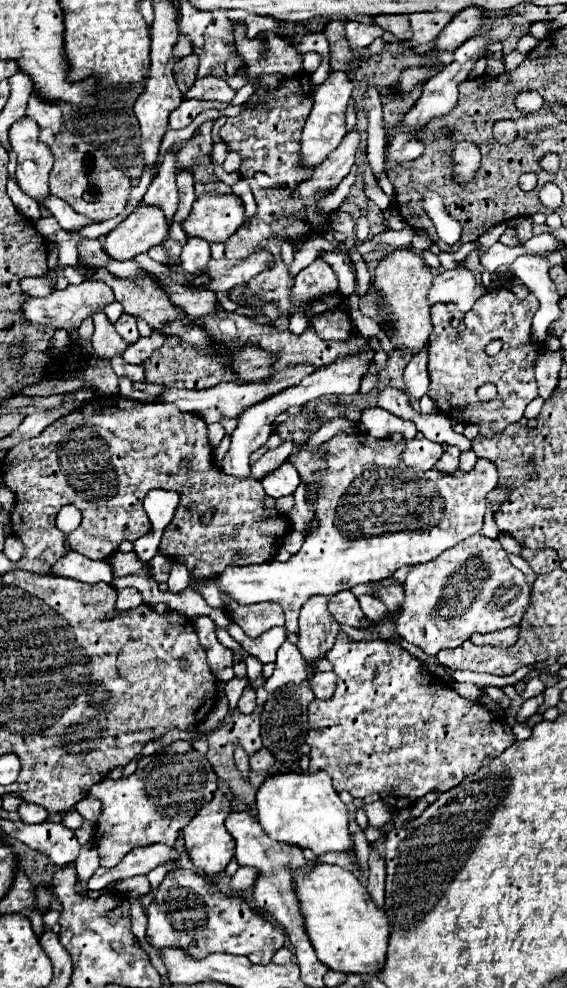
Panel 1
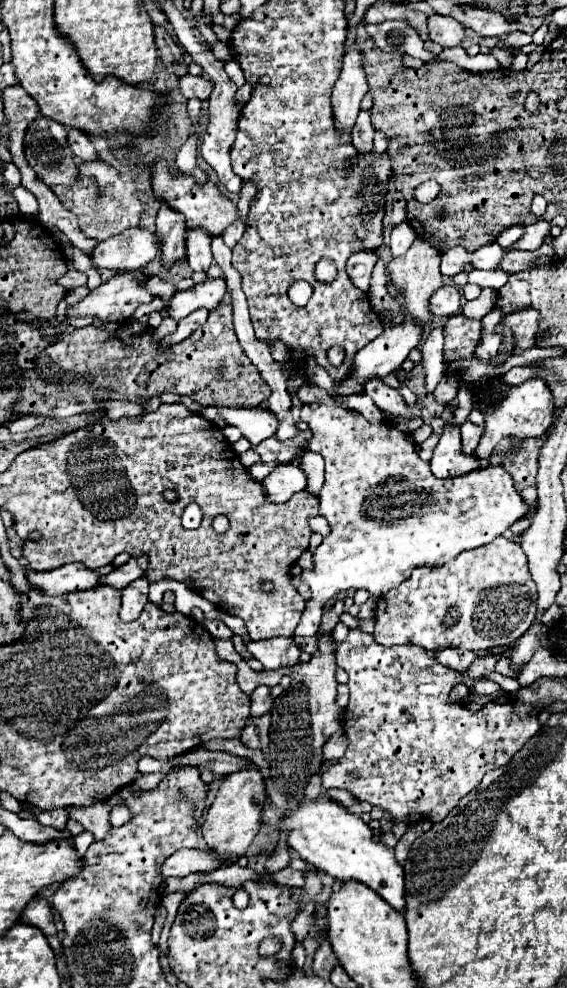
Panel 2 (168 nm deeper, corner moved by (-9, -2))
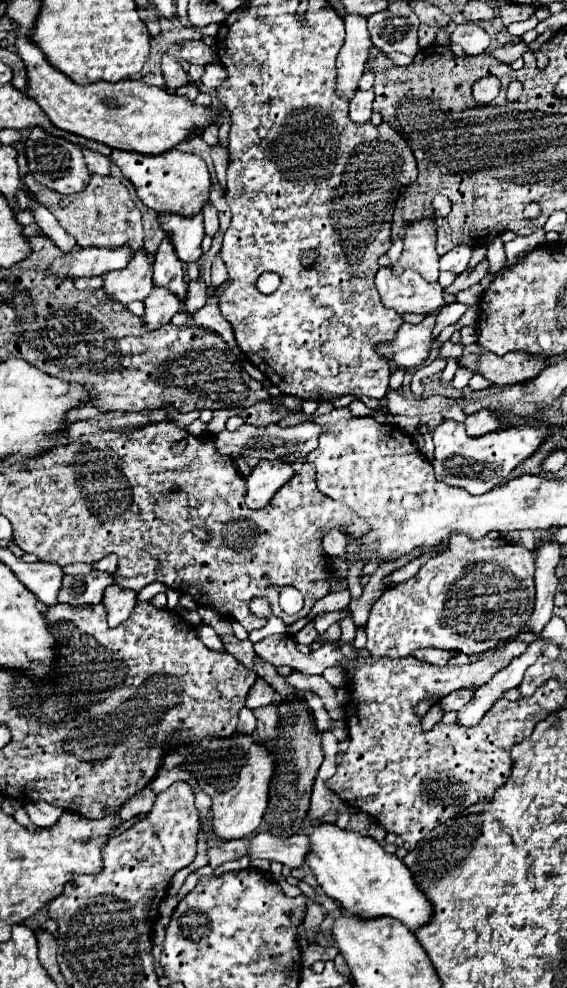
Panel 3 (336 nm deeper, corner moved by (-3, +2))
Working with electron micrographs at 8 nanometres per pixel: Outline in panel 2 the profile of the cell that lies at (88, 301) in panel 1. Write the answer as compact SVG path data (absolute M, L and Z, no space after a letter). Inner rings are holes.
M145 270L119 272L99 288L87 294L85 300L67 310L67 316L97 316L103 322L123 322L133 316L139 304L151 302L155 296L145 290Z

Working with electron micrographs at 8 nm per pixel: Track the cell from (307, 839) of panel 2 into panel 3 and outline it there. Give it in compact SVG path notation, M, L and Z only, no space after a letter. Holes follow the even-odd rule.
M319 822L313 830L315 832L309 834L309 854L305 856L305 864L311 868L327 896L361 918L391 916L399 918L409 930L417 930L429 922L431 904L415 886L403 860L385 852L385 848L371 836L339 828L337 824Z

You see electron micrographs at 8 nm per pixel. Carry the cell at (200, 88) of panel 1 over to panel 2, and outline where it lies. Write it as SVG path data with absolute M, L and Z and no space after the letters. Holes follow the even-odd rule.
M185 74L185 76L179 78L179 90L185 98L197 96L199 100L205 100L205 98L209 98L209 92L213 90L213 84L207 82L205 78L201 78L201 76Z

